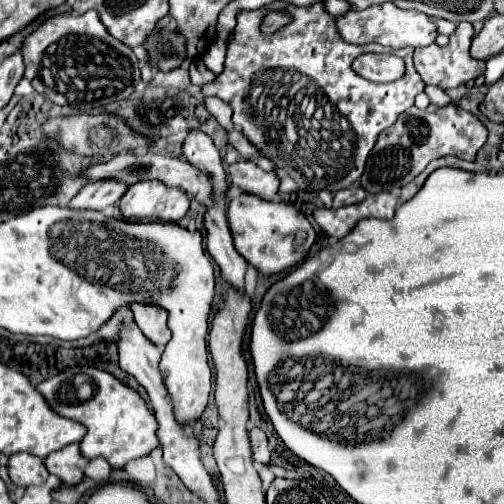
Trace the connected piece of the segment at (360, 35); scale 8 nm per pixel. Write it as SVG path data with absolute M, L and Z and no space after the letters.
M376 4L376 8L368 8L368 12L350 10L348 16L336 18L336 26L340 36L350 44L368 44L378 42L388 48L406 48L406 46L428 46L436 40L438 28L434 20L416 10L400 10L394 4Z

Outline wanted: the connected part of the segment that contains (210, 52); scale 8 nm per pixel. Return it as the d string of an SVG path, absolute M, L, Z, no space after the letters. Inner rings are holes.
M216 38L208 44L202 60L210 72L220 76L220 70L224 70L224 60L226 60L227 41Z

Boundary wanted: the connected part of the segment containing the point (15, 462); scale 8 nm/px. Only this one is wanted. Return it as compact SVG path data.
M14 454L14 456L10 456L8 472L10 472L12 482L16 486L22 486L22 488L42 484L50 476L46 466L44 466L44 460L32 456L32 454Z

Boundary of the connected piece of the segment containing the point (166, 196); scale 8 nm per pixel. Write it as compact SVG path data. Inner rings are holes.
M142 180L128 186L128 192L120 200L120 210L126 220L132 218L150 218L150 220L164 220L164 222L178 222L186 216L190 206L190 198L182 188L164 186L160 180Z

